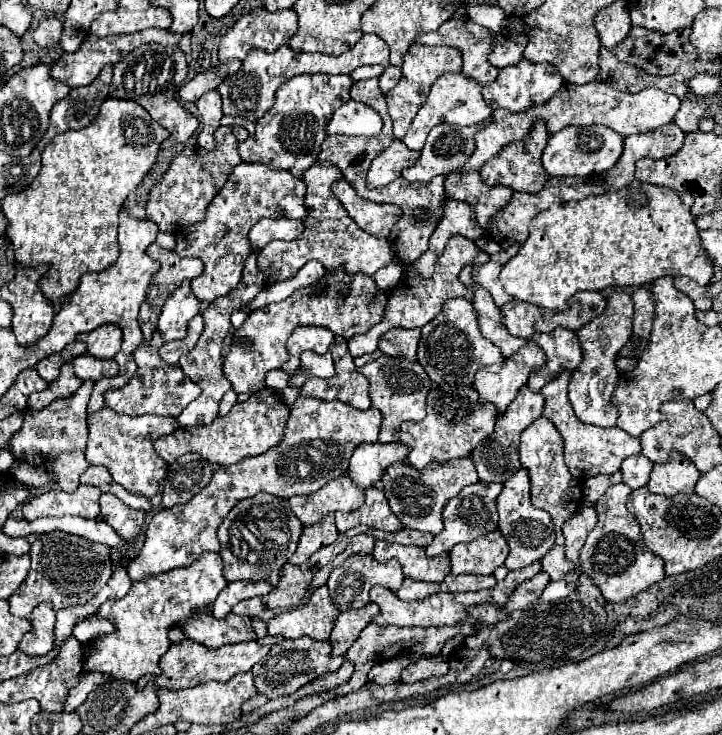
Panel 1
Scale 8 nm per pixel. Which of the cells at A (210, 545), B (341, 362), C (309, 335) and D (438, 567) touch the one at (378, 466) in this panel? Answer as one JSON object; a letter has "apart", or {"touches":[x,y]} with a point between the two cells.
{"A":{"touches":[354,450]},"B":"apart","C":"apart","D":"apart"}

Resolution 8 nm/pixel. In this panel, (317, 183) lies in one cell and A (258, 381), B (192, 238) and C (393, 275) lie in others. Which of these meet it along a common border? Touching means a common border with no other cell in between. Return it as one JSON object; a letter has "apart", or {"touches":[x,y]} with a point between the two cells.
{"A":{"touches":[349,273]},"B":{"touches":[304,198]},"C":{"touches":[382,267]}}

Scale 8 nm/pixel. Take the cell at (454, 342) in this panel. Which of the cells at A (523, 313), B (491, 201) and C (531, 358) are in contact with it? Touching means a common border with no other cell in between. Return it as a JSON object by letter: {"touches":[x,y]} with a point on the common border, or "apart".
{"A":"apart","B":"apart","C":{"touches":[483,367]}}

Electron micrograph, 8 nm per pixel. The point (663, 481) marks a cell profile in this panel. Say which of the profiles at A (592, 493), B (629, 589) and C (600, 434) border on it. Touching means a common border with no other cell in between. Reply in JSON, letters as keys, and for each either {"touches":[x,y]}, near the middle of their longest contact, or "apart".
{"A":"apart","B":"apart","C":"apart"}

